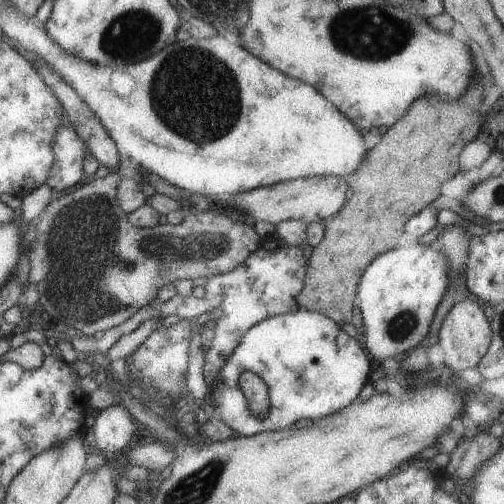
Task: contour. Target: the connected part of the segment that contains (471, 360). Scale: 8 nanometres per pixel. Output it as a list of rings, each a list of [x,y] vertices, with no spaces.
[[[469,298],[455,303],[446,314],[438,332],[438,344],[445,354],[445,365],[452,368],[455,374],[466,368],[474,368],[486,354],[492,337],[491,322],[486,319],[480,304]]]

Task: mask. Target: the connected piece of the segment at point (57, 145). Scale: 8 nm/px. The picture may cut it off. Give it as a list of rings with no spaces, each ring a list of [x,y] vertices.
[[[70,122],[59,129],[54,142],[55,159],[46,183],[52,189],[66,190],[82,180],[84,155],[90,152]]]

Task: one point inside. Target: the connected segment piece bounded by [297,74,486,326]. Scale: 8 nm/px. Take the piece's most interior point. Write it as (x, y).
(401, 176)

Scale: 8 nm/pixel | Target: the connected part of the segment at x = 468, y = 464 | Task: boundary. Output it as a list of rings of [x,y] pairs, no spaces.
[[[479,429],[477,434],[466,437],[461,433],[457,446],[449,454],[450,459],[445,474],[450,474],[452,478],[460,477],[468,481],[473,478],[476,468],[481,468],[481,464],[489,461],[497,454],[502,447],[500,439],[488,431]]]

